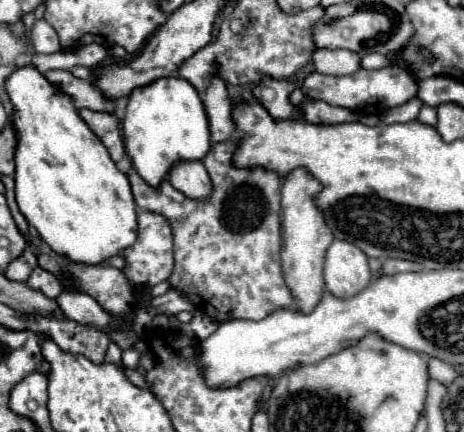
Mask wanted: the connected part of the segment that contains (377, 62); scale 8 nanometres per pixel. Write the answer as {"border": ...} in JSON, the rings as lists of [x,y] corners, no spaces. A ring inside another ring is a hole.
{"border":[[[364,54],[362,60],[360,60],[362,68],[382,68],[386,64],[390,64],[390,60],[382,54]]]}

